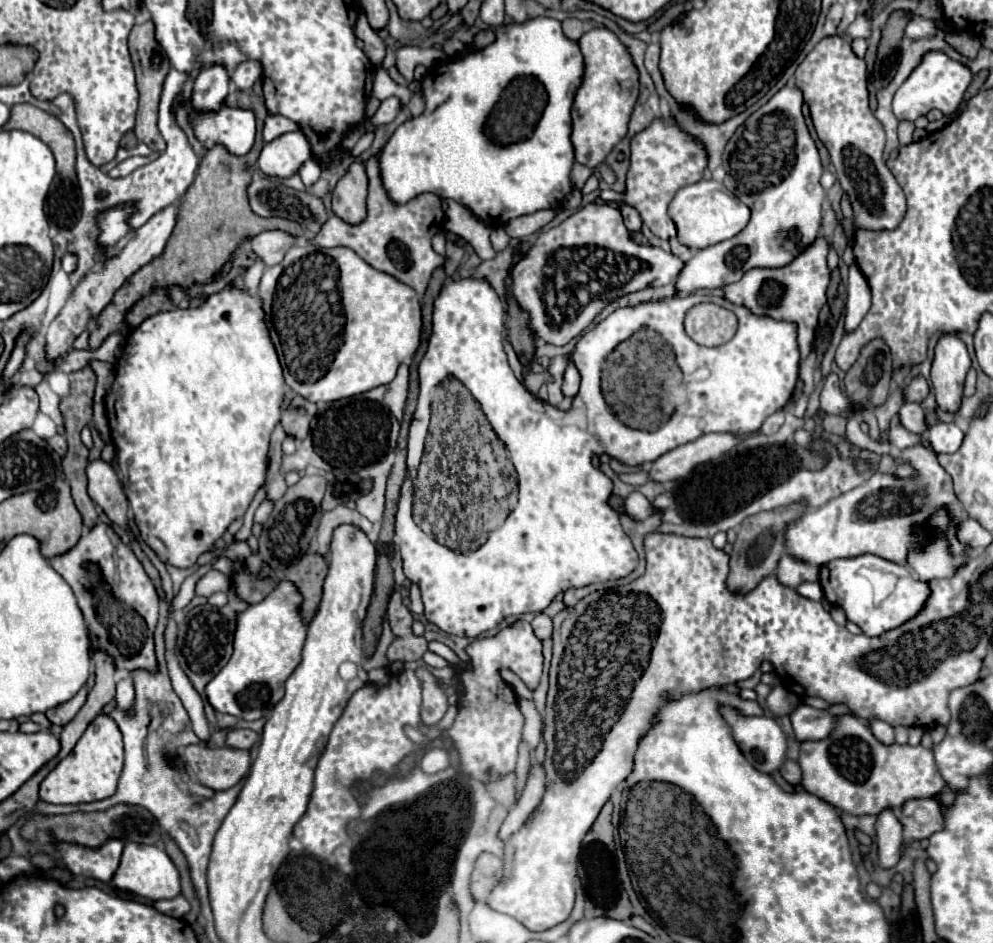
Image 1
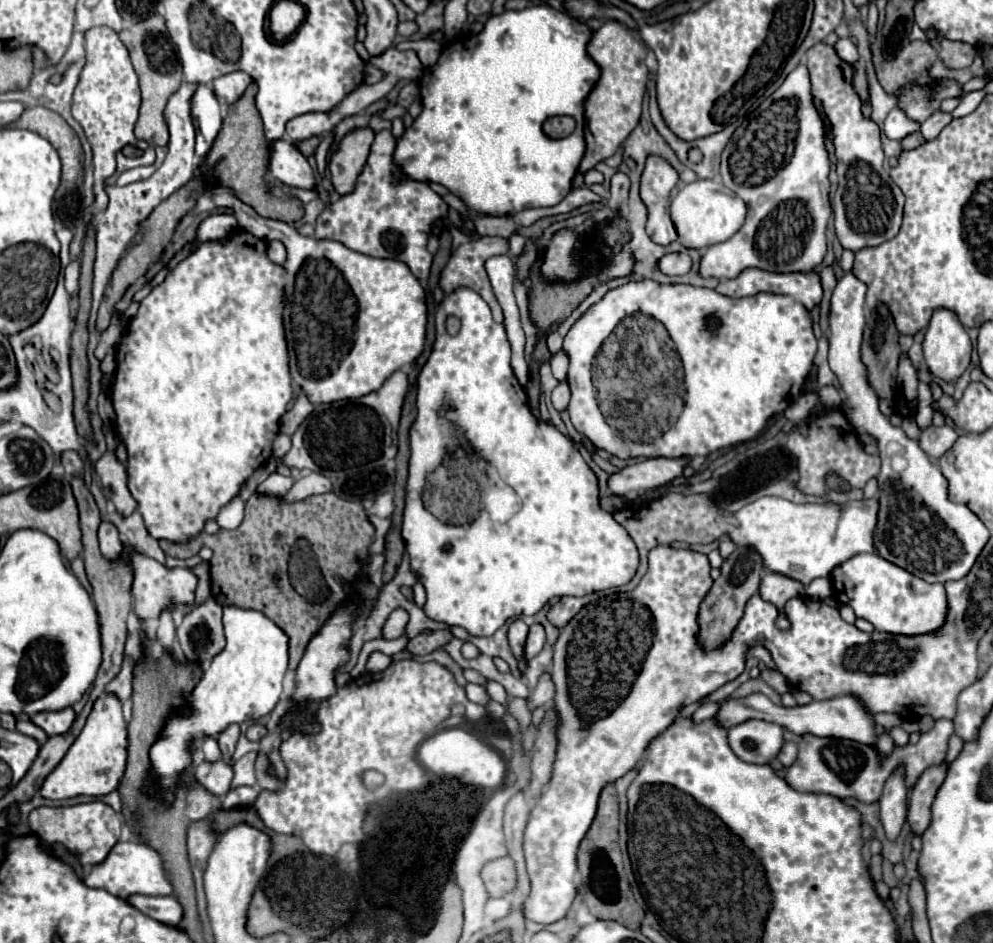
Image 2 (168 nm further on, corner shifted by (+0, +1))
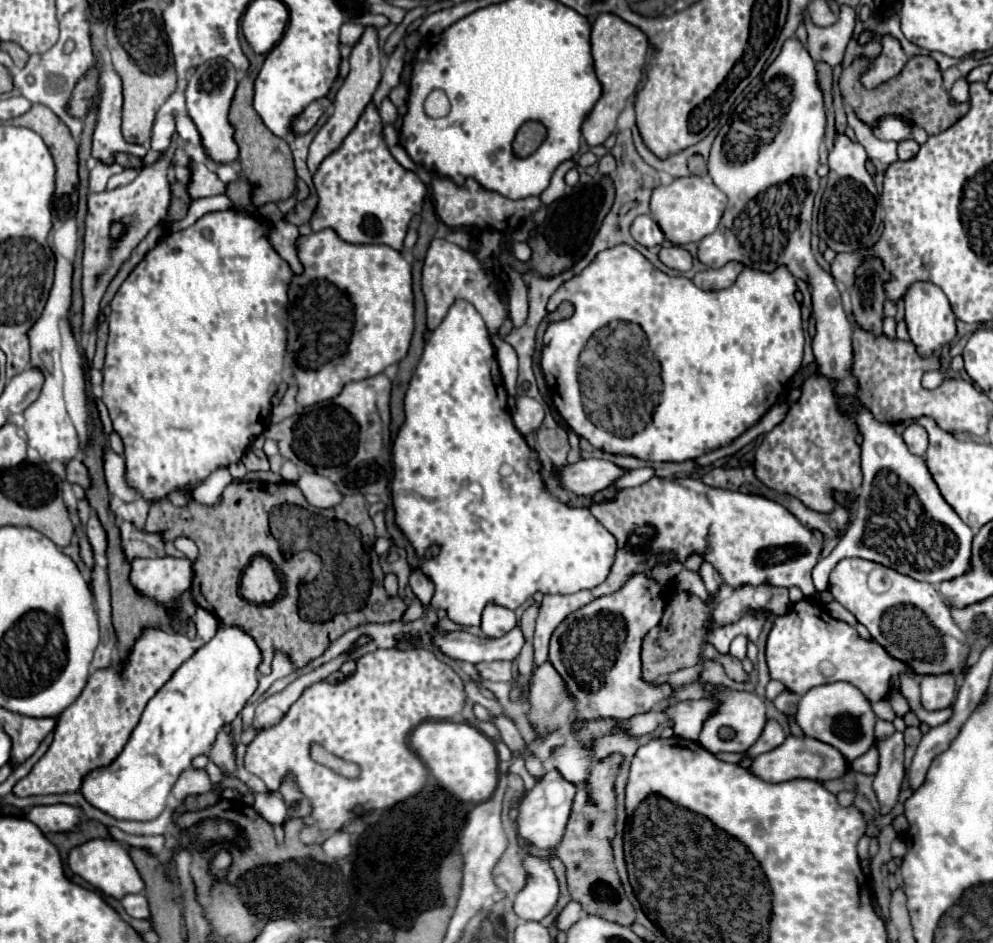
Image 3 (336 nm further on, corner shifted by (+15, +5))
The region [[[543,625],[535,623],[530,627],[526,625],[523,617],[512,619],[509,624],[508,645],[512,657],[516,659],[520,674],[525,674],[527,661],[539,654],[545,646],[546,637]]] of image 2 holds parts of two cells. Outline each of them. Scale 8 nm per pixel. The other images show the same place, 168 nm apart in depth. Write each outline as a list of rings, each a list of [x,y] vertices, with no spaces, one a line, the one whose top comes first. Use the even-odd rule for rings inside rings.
[[[518,617],[510,621],[508,645],[510,651],[512,651],[512,657],[516,659],[517,667],[521,668],[519,669],[520,674],[526,673],[526,670],[523,667],[527,664],[525,657],[525,644],[527,642],[529,629],[530,627],[526,625],[523,617]]]
[[[539,623],[530,626],[527,642],[525,644],[525,657],[527,661],[533,658],[534,655],[539,654],[543,646],[545,646],[546,634],[543,628],[543,625]]]

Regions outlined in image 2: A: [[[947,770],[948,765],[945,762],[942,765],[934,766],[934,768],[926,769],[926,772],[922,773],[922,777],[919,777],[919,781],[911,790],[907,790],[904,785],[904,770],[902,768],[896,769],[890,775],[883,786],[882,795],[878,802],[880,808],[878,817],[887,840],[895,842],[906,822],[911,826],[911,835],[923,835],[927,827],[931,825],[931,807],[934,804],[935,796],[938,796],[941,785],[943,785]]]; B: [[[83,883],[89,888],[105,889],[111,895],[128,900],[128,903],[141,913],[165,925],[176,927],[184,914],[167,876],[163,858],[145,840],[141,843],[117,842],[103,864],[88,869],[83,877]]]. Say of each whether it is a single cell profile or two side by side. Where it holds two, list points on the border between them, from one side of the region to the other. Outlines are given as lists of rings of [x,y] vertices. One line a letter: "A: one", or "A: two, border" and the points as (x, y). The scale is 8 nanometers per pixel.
A: two, border (910, 790), (907, 794), (906, 821)
B: two, border (173, 894), (152, 895), (135, 893), (128, 899)

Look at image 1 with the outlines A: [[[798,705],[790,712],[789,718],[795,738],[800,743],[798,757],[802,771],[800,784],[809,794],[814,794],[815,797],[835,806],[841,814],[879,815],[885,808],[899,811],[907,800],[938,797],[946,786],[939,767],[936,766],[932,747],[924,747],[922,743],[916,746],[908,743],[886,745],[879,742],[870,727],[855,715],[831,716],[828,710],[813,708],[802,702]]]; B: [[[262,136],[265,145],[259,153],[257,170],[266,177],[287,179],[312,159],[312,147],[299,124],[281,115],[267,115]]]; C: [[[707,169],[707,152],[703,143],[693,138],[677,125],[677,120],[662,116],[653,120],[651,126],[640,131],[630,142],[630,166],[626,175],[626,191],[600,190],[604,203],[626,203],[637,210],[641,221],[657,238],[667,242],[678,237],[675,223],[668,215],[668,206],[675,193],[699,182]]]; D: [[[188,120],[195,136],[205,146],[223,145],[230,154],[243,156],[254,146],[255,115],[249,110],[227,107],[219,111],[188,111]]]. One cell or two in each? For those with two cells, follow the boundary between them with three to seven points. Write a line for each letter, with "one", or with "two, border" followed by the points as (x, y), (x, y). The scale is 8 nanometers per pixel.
A: two, border (838, 716), (835, 726), (825, 737), (822, 739), (804, 740), (800, 743)
B: two, border (300, 129), (287, 131), (265, 143)
C: one
D: one

